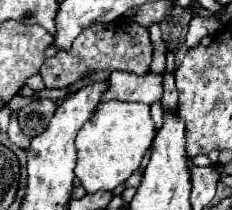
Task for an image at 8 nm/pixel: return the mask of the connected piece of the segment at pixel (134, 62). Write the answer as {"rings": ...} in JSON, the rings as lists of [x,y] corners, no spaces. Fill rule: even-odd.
{"rings":[[[118,19],[112,23],[94,23],[86,27],[78,39],[72,43],[72,49],[60,51],[40,69],[40,75],[46,83],[46,89],[64,89],[84,77],[90,71],[126,71],[134,75],[146,75],[152,63],[152,41],[146,27],[132,23],[130,19]]]}

